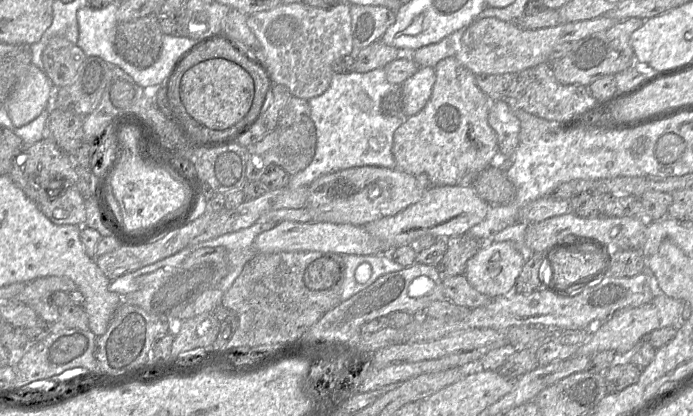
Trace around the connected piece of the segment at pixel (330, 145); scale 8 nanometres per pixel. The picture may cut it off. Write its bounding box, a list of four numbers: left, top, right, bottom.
[288,68,408,189]

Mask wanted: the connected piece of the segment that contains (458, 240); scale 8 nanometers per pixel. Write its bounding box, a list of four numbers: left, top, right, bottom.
[434,233,483,277]

